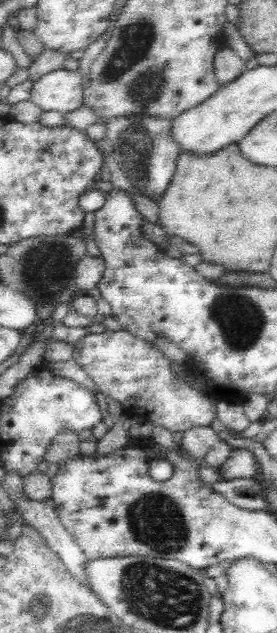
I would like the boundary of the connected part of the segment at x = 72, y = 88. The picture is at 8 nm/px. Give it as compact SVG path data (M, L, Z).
M52 70L33 82L30 100L43 111L67 114L83 105L84 87L78 70Z

